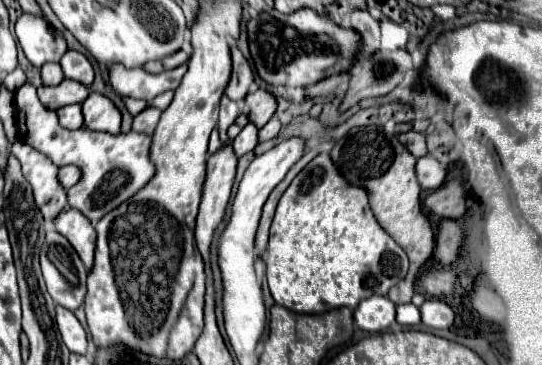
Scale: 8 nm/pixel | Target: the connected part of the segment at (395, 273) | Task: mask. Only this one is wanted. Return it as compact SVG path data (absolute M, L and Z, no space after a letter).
M318 154L306 168L302 168L302 172L292 180L292 184L286 188L286 192L282 194L280 202L278 202L278 208L276 208L276 214L274 214L274 220L272 220L272 228L270 228L270 242L268 242L268 248L266 248L266 256L264 256L264 262L266 262L266 276L268 276L268 286L270 286L270 292L272 292L272 298L276 304L292 310L292 312L298 312L298 314L322 314L322 312L328 312L332 308L340 308L340 306L348 306L348 308L356 308L356 304L360 304L362 298L368 298L368 296L374 296L374 294L380 294L380 296L386 296L388 290L398 284L400 280L404 280L404 276L408 274L408 256L406 252L394 242L394 238L390 234L386 234L386 230L376 222L370 206L368 206L368 196L364 192L364 188L358 188L358 186L350 186L342 176L340 172L336 170L336 166L332 164L330 160L330 154Z

